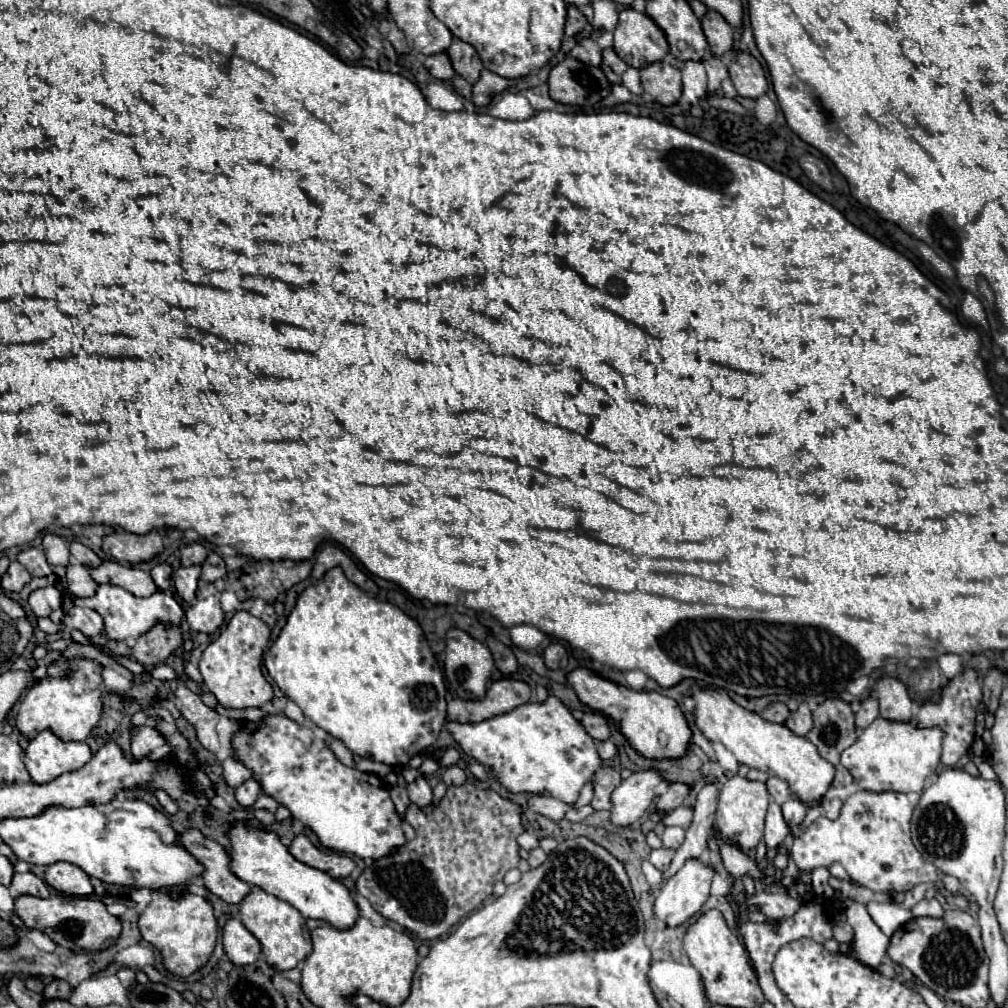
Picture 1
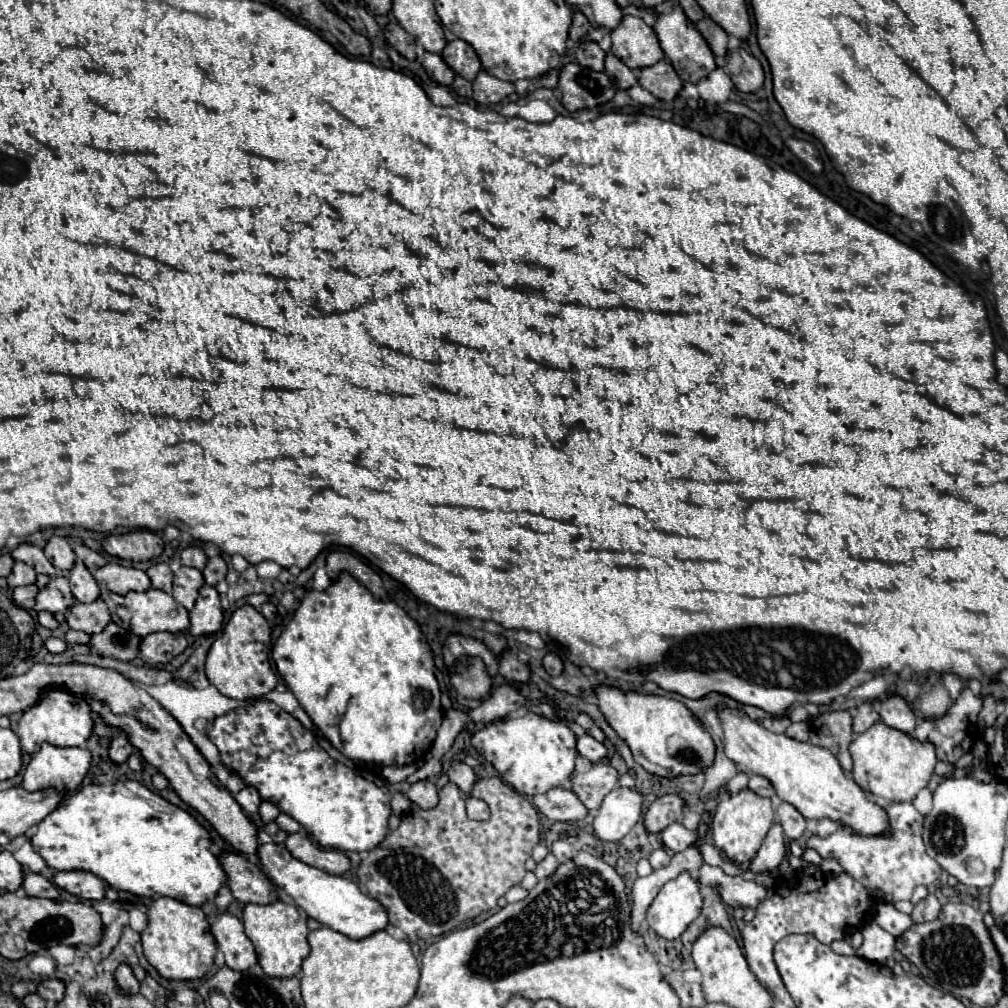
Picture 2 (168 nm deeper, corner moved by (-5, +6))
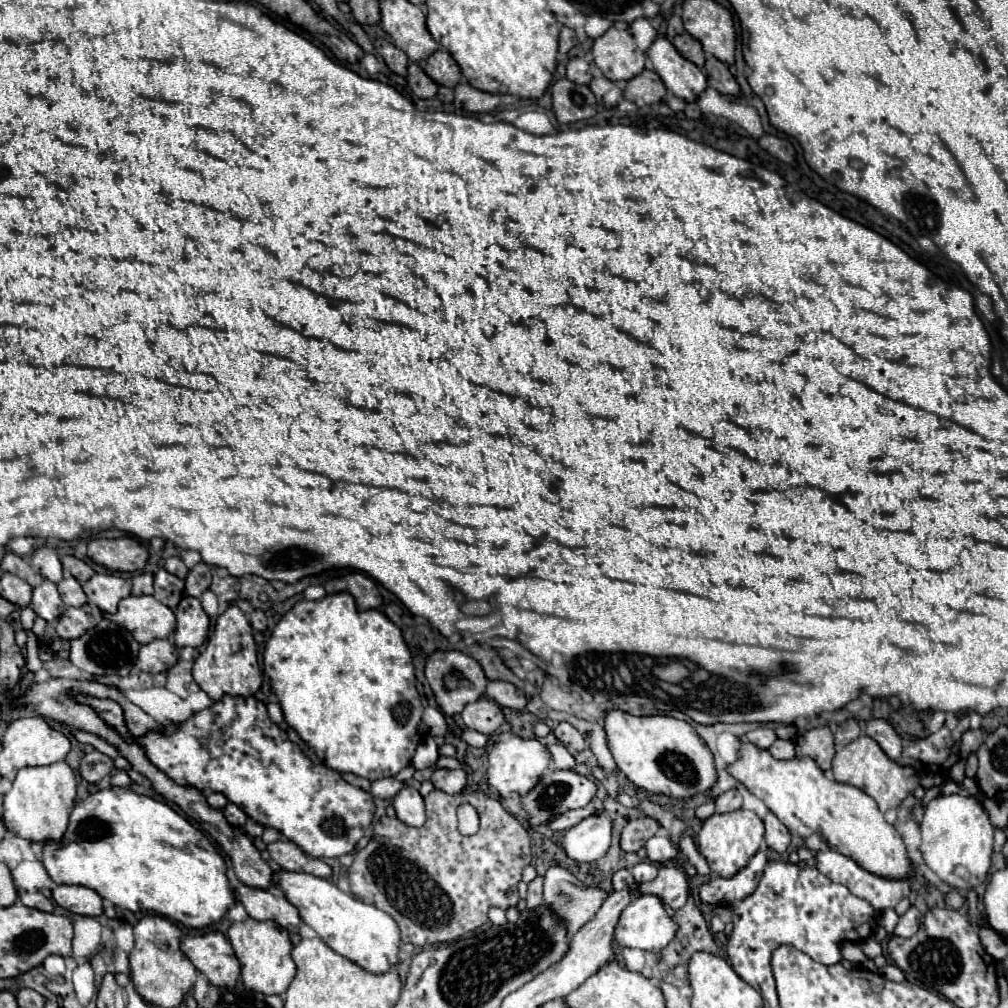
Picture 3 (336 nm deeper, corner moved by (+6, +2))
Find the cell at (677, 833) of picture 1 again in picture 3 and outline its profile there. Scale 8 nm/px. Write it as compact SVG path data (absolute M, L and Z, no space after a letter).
M663 836L649 838L647 844L645 844L645 848L647 848L649 860L655 862L655 864L661 864L665 860L671 860L673 856L679 854L679 848L669 838L663 838Z

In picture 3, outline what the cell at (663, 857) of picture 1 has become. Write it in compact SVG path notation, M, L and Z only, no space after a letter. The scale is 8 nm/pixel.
M643 860L643 862L639 862L639 864L635 864L631 868L631 874L633 874L633 878L637 882L651 882L651 880L655 880L657 872L659 872L659 866L649 862L649 860Z

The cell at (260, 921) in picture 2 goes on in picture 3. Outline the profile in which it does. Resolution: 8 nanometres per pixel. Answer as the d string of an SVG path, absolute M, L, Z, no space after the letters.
M247 918L243 922L233 922L227 936L241 962L241 978L247 988L263 994L283 994L289 988L295 976L295 962L291 958L293 944L287 930L283 932L273 920L261 922L255 918Z

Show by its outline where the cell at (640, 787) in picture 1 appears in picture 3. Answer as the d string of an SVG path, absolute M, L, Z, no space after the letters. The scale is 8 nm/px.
M605 808L593 816L587 816L565 832L565 854L577 862L599 860L611 846L611 830L613 820L609 818L609 812Z

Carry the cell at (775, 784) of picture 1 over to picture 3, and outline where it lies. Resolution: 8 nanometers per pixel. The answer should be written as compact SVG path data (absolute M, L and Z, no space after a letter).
M727 790L727 792L723 792L717 800L715 800L715 806L717 806L717 810L715 812L731 812L731 810L737 810L737 808L741 808L741 794L739 794L739 790Z

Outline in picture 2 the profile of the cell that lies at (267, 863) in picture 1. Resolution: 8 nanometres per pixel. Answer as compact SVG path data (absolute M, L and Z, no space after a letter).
M262 844L258 848L258 858L260 858L260 864L270 872L270 880L278 888L282 888L296 902L296 906L306 910L306 914L318 920L320 924L352 940L362 940L388 928L386 908L378 900L362 894L360 888L352 880L308 866L292 858L292 854L284 846L278 846L278 844Z

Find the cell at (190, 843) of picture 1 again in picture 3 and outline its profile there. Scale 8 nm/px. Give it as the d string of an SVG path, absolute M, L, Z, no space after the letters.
M239 884L237 888L233 888L233 894L235 894L235 900L241 902L247 914L255 920L275 920L291 934L297 930L301 922L297 908L291 906L283 896L275 896L269 890Z

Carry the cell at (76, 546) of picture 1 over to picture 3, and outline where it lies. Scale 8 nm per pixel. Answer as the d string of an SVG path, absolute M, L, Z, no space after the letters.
M61 556L61 562L63 562L63 568L69 570L69 574L75 576L81 584L85 584L95 574L95 570L87 562L83 562L75 556Z

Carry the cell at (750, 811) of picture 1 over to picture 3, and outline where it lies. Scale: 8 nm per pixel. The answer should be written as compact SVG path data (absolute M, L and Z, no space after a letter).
M733 810L725 814L713 814L707 820L703 820L703 826L697 834L699 852L707 858L711 872L727 878L733 876L737 870L741 870L749 858L759 850L763 842L763 820L753 810Z

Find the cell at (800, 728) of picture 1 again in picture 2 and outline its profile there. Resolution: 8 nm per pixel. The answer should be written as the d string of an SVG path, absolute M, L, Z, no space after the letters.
M806 722L790 724L788 730L786 730L786 736L794 738L794 740L800 740L800 742L806 742L808 740L808 734L810 734L810 726Z

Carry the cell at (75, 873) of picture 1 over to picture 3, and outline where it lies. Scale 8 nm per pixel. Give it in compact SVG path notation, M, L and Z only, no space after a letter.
M59 884L59 886L53 888L53 900L73 914L83 914L83 916L103 914L101 896L87 886Z

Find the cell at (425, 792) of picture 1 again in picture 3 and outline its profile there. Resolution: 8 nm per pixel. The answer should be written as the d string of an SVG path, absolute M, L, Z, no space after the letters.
M405 786L395 798L393 808L397 818L403 820L407 826L423 826L425 824L425 802L417 788Z

